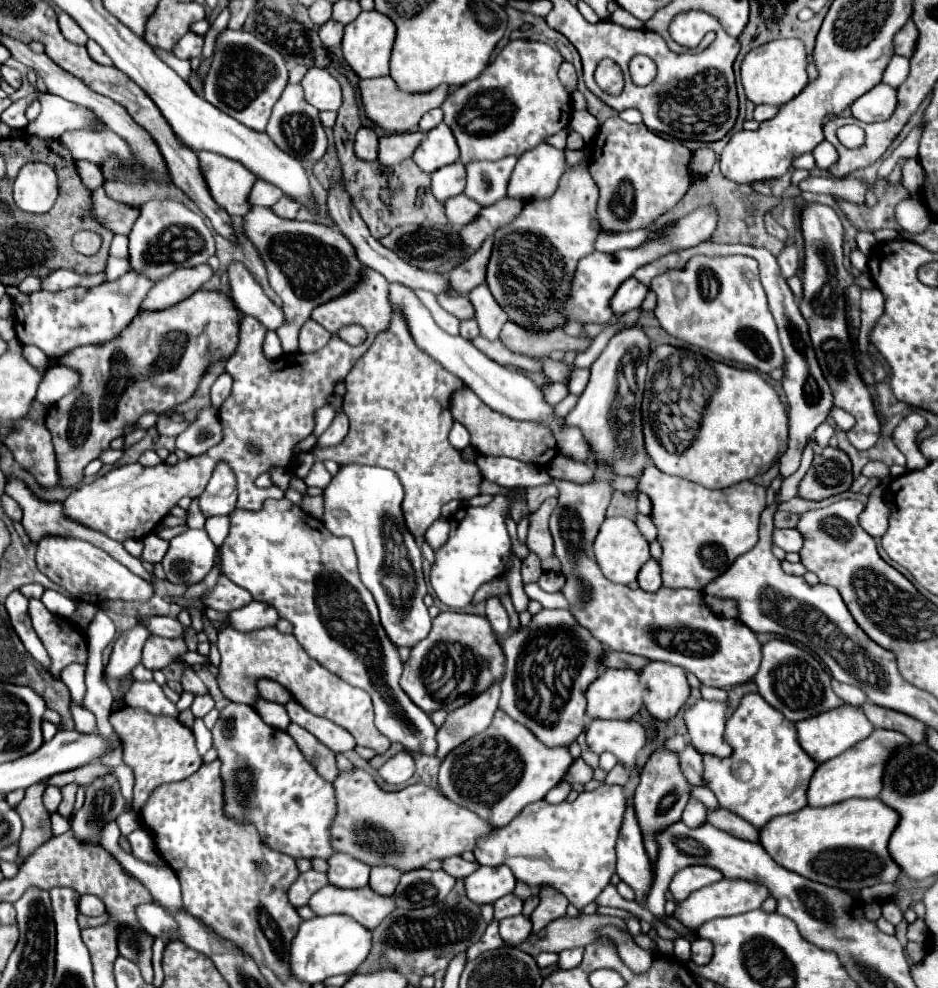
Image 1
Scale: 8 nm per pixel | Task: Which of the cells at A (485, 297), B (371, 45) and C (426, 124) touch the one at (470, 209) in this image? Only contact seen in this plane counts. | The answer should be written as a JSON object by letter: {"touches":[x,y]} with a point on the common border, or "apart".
{"A":"apart","B":"apart","C":"apart"}

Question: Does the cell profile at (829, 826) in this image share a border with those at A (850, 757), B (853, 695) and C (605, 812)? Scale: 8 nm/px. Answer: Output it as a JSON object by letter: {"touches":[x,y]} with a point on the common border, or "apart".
{"A":{"touches":[842,800]},"B":"apart","C":"apart"}

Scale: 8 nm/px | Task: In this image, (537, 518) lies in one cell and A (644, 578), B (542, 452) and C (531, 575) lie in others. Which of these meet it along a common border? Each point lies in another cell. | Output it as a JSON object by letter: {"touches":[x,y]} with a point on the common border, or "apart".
{"A":"apart","B":"apart","C":{"touches":[538,559]}}

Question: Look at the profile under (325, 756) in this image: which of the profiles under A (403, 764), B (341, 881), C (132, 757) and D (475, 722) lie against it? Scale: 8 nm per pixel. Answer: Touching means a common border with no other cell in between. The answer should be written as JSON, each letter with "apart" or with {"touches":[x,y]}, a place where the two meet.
{"A":"apart","B":"apart","C":"apart","D":"apart"}

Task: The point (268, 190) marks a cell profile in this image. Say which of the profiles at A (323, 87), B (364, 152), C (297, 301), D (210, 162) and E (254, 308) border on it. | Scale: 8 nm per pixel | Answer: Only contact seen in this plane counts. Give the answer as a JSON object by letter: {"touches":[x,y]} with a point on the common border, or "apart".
{"A":"apart","B":"apart","C":{"touches":[261,205]},"D":{"touches":[250,192]},"E":"apart"}

